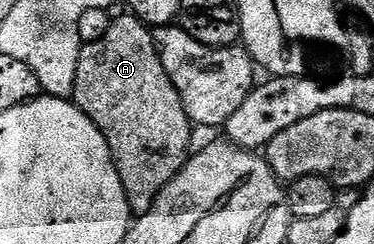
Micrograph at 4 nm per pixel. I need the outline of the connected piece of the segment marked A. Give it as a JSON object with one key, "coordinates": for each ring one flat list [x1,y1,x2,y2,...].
{"coordinates":[[116,16,101,39,84,44,77,63,77,83,73,100,76,107,85,111,89,119,93,119,101,135,105,135,105,143,109,143,109,151,113,155,117,175,121,175,121,187,125,187,131,212,138,215,149,211,157,195,161,195,163,188,183,170,183,164,187,162,193,149,193,126,185,115,185,107,181,107,177,87,173,87,169,75,165,75,165,67,161,67,154,32,138,17,126,16]]}

